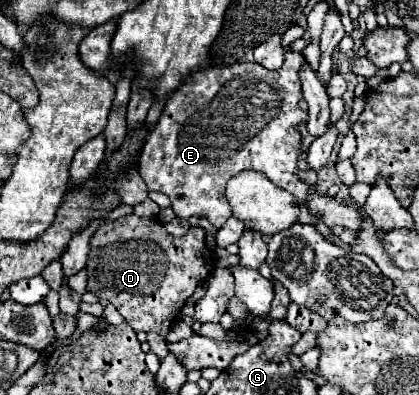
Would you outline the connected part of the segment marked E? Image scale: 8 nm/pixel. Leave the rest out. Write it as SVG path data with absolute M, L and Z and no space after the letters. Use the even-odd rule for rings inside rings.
M288 50L284 54L284 64L280 70L270 72L256 62L236 62L230 66L210 66L192 74L192 78L188 78L184 86L168 98L158 124L146 136L144 146L138 154L138 172L148 190L166 194L178 218L188 220L190 216L200 216L216 228L222 228L232 216L230 206L224 200L224 190L228 178L242 170L256 170L266 174L270 182L288 190L300 202L304 202L308 186L296 178L296 160L302 146L302 136L294 130L298 122L306 120L306 112L298 106L298 100L302 96L298 68L302 64L304 56Z

